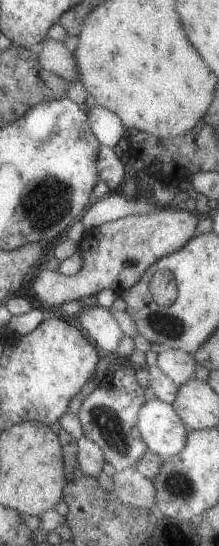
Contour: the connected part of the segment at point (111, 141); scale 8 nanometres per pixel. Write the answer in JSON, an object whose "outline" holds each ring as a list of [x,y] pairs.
{"outline":[[[103,106],[93,107],[87,115],[91,131],[101,145],[114,148],[121,141],[121,137],[130,134],[120,117]]]}

